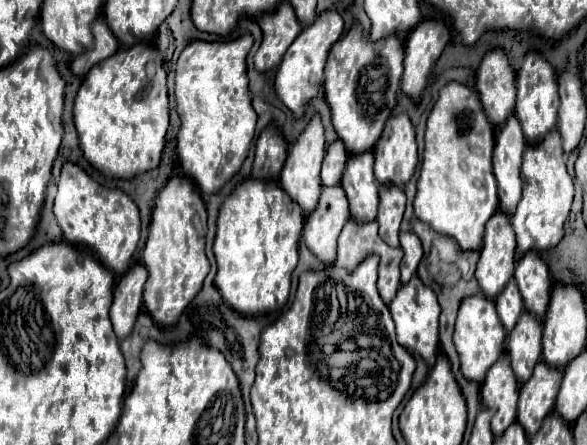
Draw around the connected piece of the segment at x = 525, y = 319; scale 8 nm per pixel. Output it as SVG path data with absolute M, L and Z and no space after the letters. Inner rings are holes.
M525 310L507 338L511 368L521 384L531 376L533 366L541 360L541 332L543 322Z

